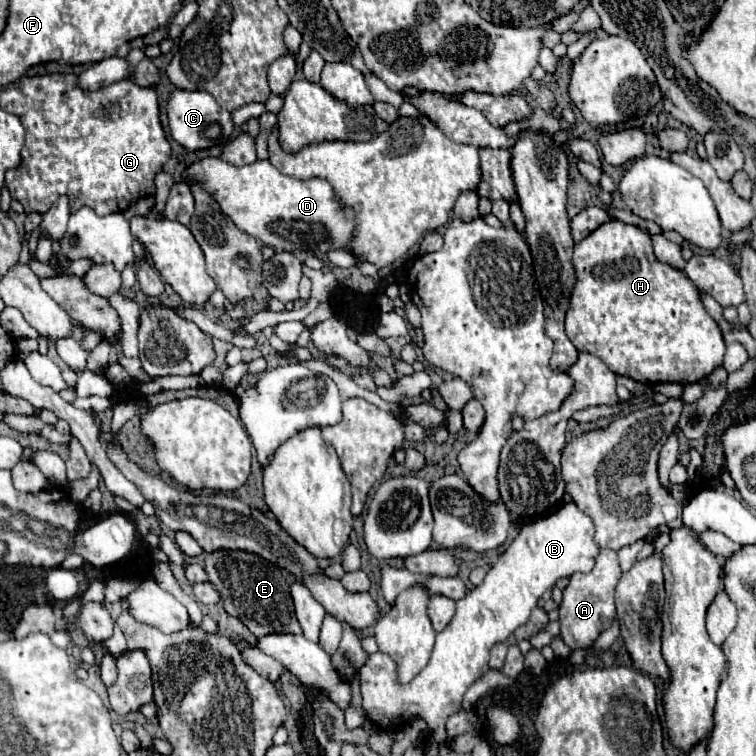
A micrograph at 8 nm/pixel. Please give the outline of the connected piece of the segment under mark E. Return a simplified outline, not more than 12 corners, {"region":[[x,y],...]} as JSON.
{"region":[[214,550],[208,582],[254,636],[300,634],[290,584],[258,554]]}

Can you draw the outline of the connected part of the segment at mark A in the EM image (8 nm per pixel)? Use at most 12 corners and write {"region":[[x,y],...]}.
{"region":[[600,550],[588,574],[572,574],[560,604],[562,638],[588,648],[616,618],[622,572]]}

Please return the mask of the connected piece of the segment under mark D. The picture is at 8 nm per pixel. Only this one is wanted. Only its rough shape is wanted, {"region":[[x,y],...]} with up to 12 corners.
{"region":[[208,156],[202,184],[240,230],[276,252],[350,242],[354,212],[322,178],[268,160]]}

